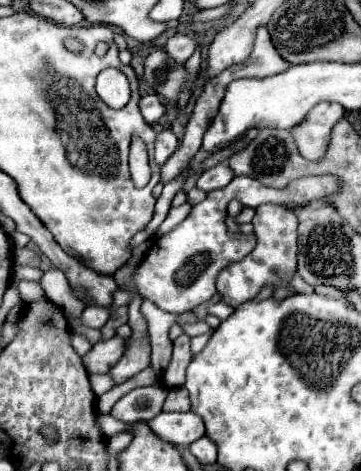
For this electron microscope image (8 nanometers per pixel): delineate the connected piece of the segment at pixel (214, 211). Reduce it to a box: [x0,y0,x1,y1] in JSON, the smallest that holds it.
[133,174,341,314]

